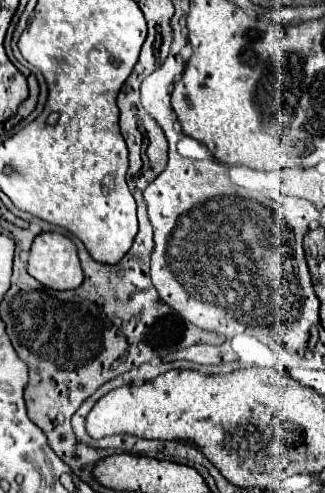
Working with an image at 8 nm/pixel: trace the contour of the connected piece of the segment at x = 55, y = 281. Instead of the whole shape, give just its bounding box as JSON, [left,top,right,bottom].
[28,232,84,290]

